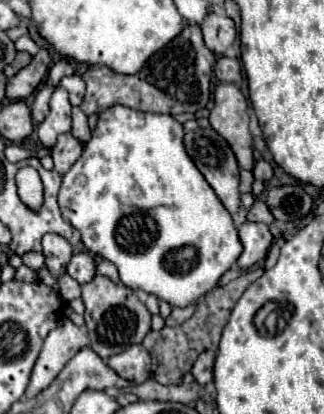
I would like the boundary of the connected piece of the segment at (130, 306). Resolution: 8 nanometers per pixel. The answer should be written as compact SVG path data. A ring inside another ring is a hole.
M96 276L92 282L82 286L82 300L84 300L84 320L88 328L90 346L94 346L94 352L100 358L110 358L114 354L124 352L128 346L140 344L144 336L150 332L150 312L146 306L138 300L138 296L122 286L114 284L106 276Z

